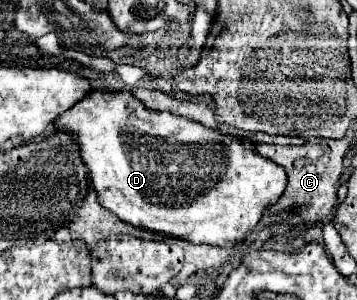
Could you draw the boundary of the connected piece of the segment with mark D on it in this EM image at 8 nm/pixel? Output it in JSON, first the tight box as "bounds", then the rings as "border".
{"bounds":[56,88,286,248],"border":[[[128,88],[92,90],[58,118],[56,128],[78,136],[82,160],[98,192],[98,200],[106,210],[136,228],[184,238],[192,244],[234,248],[256,228],[264,210],[276,204],[286,190],[286,170],[282,166],[244,148],[244,144],[230,134],[208,130],[198,122],[172,116],[170,112],[146,110]]]}

